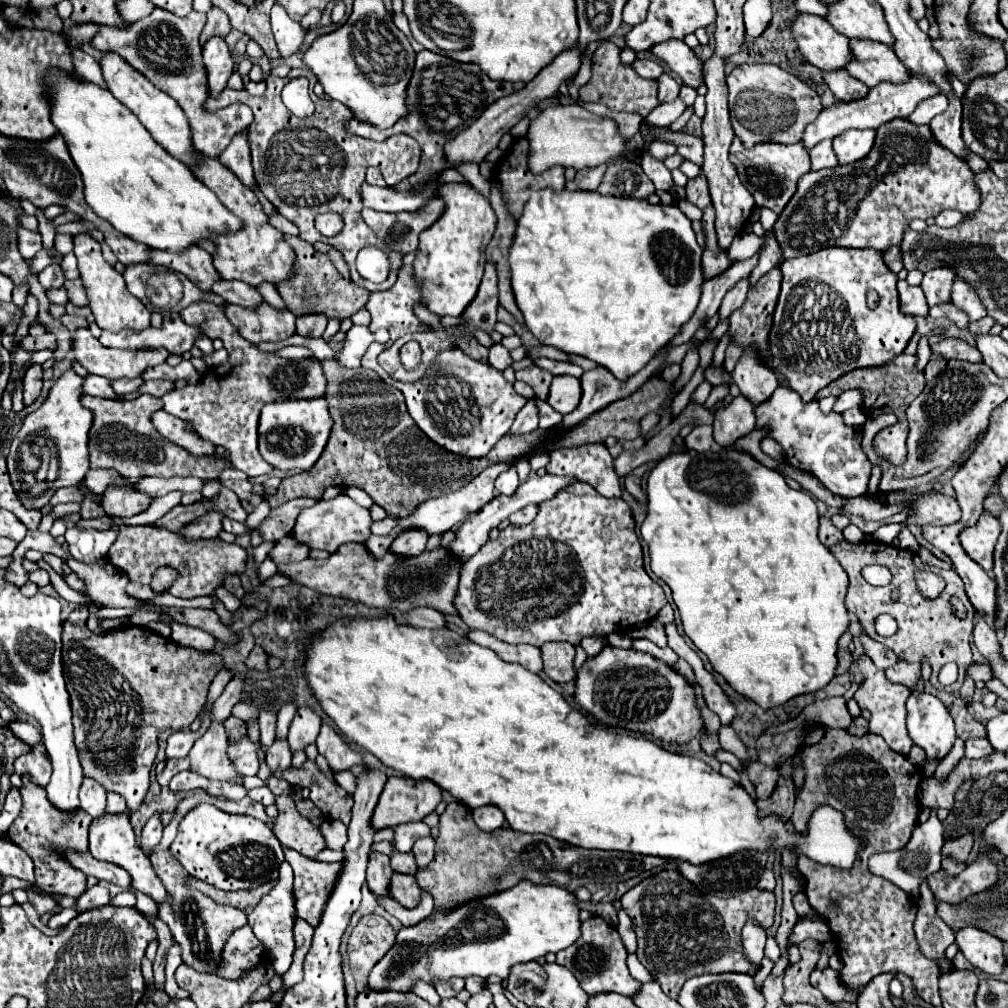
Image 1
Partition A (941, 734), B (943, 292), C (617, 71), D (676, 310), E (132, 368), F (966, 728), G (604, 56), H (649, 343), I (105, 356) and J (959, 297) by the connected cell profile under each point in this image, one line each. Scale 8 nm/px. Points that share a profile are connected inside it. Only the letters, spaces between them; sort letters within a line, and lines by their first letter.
A
B
C G
D H
E I
F
J

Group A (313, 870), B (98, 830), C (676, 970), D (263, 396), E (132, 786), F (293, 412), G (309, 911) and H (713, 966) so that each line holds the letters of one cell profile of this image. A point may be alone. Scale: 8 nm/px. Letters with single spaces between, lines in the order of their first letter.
A G
B
C H
D
E
F

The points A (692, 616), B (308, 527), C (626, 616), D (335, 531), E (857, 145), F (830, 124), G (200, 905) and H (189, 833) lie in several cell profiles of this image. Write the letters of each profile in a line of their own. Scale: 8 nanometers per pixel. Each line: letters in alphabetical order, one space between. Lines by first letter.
A
B D
C
E
F
G
H

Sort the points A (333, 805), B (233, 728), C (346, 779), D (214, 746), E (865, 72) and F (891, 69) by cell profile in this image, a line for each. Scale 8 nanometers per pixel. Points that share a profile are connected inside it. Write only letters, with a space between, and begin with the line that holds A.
A
B
C
D
E F

